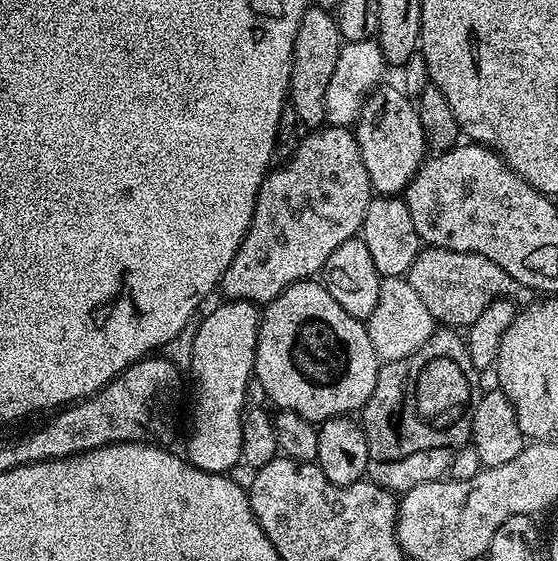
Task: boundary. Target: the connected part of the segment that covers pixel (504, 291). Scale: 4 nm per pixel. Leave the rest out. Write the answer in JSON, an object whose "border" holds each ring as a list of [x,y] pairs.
{"border":[[[439,246],[419,249],[408,280],[412,288],[416,288],[420,300],[424,300],[424,308],[432,312],[435,323],[446,328],[469,328],[480,317],[480,312],[484,312],[484,308],[488,308],[488,304],[498,298],[522,304],[532,294],[528,287],[508,276],[500,264],[488,260],[488,256],[445,250]]]}

